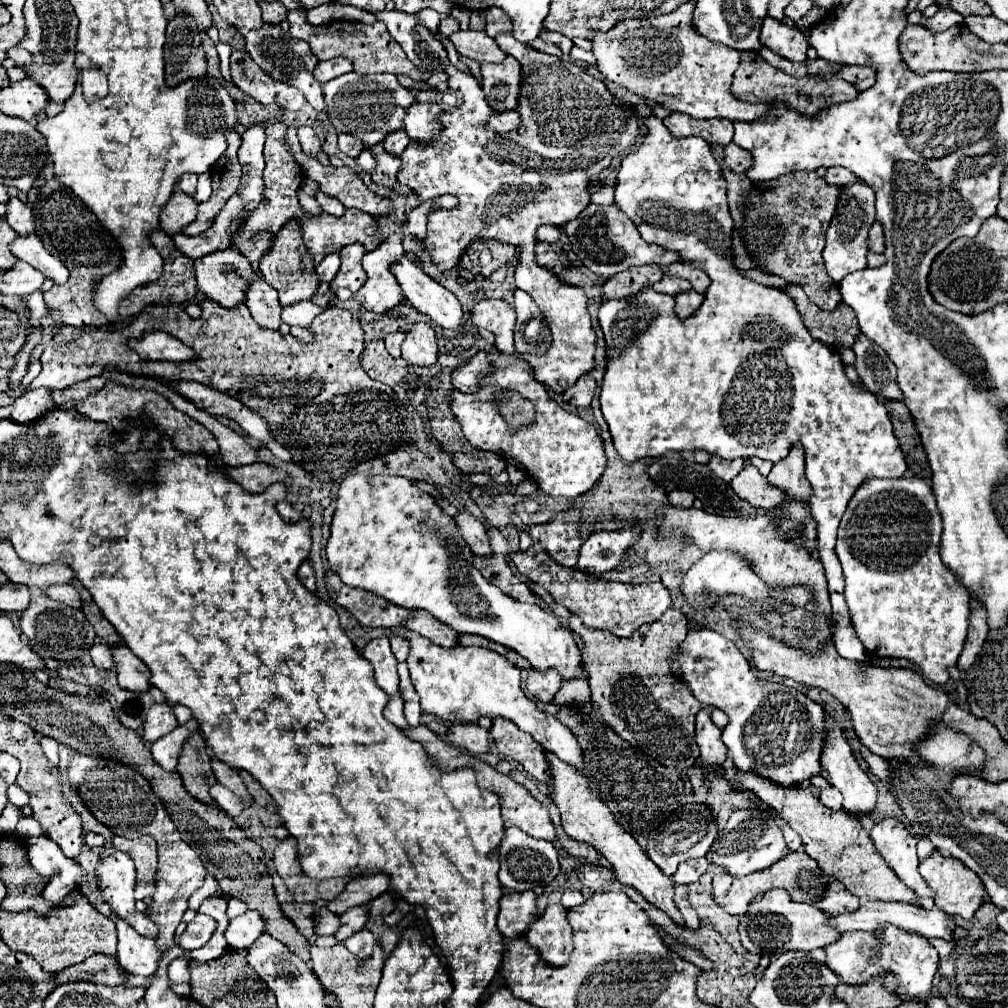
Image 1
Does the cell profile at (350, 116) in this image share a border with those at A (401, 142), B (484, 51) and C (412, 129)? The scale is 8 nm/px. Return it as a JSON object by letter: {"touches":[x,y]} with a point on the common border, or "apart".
{"A":{"touches":[390,132]},"B":"apart","C":{"touches":[406,113]}}

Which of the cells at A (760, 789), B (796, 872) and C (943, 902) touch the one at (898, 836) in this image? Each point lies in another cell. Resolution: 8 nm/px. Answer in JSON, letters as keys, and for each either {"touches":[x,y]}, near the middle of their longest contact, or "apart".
{"A":{"touches":[891,869]},"B":"apart","C":{"touches":[924,880]}}

